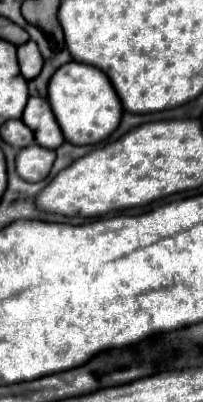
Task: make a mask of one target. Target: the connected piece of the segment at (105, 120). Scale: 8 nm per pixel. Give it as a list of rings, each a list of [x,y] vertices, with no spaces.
[[[68,62],[60,66],[48,84],[48,102],[52,106],[54,118],[64,134],[64,138],[76,146],[98,144],[108,138],[120,124],[122,106],[120,98],[106,78],[106,74],[90,64]]]

